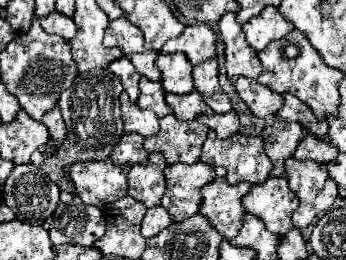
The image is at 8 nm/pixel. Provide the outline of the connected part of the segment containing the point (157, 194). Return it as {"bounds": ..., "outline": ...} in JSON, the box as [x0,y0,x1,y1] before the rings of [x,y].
{"bounds":[127,153,165,207],"outline":[[[151,153],[147,165],[133,165],[129,171],[127,195],[141,201],[145,207],[155,207],[161,203],[165,191],[165,157],[161,153]]]}

